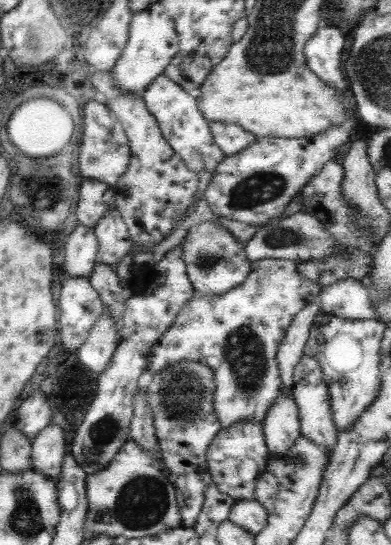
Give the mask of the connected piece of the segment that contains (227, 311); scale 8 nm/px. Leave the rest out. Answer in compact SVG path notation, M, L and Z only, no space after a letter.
M260 259L259 261L252 262L251 271L246 281L241 283L241 286L238 286L236 289L231 289L231 291L227 291L224 295L213 295L211 297L201 296L199 293L196 293L194 299L191 299L189 303L177 313L177 319L175 319L171 327L161 335L161 339L155 341L155 345L150 348L149 357L147 357L147 370L150 370L152 373L161 373L161 370L163 370L165 366L175 366L175 364L181 360L197 360L199 363L209 366L211 371L215 372L215 401L213 401L213 406L215 406L215 414L217 414L217 418L219 418L219 422L221 422L222 429L228 429L232 423L239 422L239 420L243 418L253 418L255 422L263 423L269 406L275 402L275 398L279 396L281 390L280 369L276 356L278 345L285 337L287 328L291 325L293 317L295 317L301 309L305 309L309 303L320 304L322 288L317 283L305 278L304 275L299 272L298 266L297 263L289 261L288 259Z

